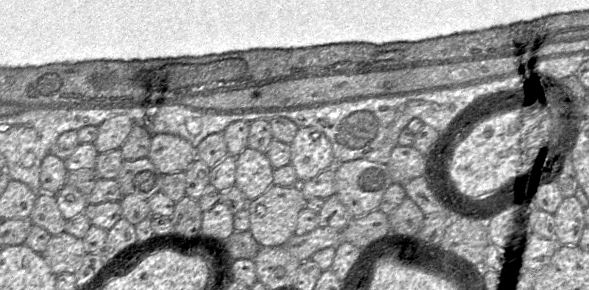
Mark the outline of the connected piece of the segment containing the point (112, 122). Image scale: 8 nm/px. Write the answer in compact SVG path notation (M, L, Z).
M124 116L111 118L98 127L93 145L99 154L119 150L133 127L132 122Z

